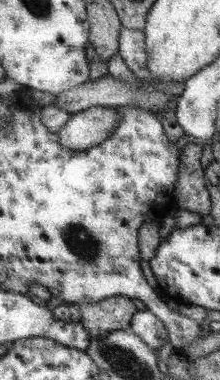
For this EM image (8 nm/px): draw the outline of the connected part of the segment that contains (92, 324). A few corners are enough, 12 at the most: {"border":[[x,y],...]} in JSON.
{"border":[[127,297],[78,305],[91,338],[131,329],[137,312]]}

